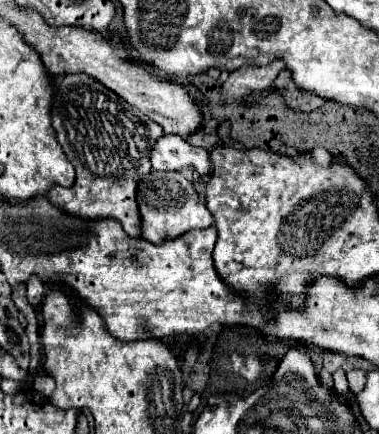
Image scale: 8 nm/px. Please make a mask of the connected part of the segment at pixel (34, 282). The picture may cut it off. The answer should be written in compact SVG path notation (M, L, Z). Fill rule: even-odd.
M30 277L26 289L28 289L26 295L28 295L30 305L32 305L32 307L38 307L38 305L42 303L42 299L44 299L44 291L46 291L46 287L42 285L42 281L38 281L38 277Z

